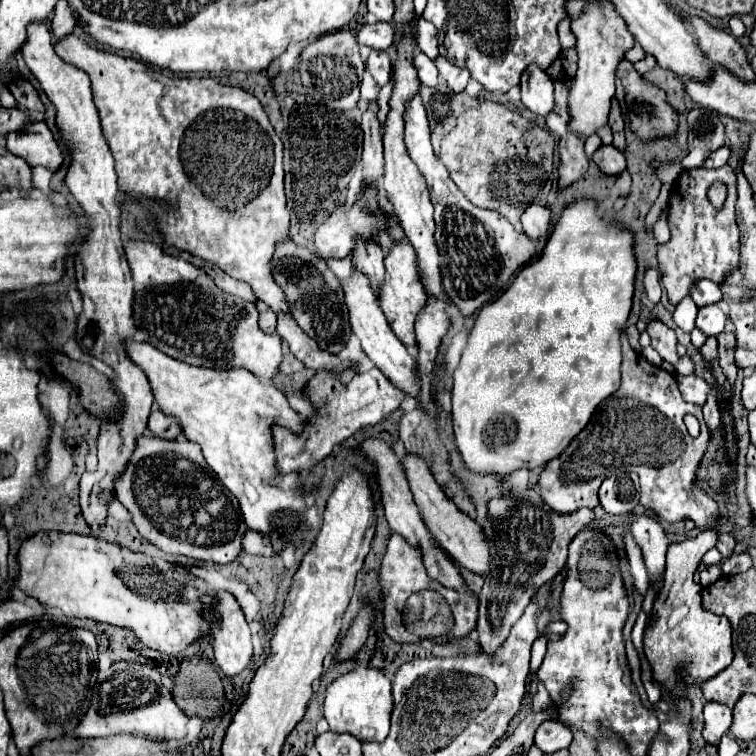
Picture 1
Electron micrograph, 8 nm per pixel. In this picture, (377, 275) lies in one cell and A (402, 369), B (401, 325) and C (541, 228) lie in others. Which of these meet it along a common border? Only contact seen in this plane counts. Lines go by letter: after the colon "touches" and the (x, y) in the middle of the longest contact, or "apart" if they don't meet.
A: touches (367, 277)
B: touches (385, 274)
C: apart

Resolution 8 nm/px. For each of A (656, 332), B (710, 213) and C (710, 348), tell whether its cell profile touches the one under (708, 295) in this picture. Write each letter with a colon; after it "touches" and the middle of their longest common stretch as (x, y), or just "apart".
A: apart
B: touches (701, 278)
C: apart

